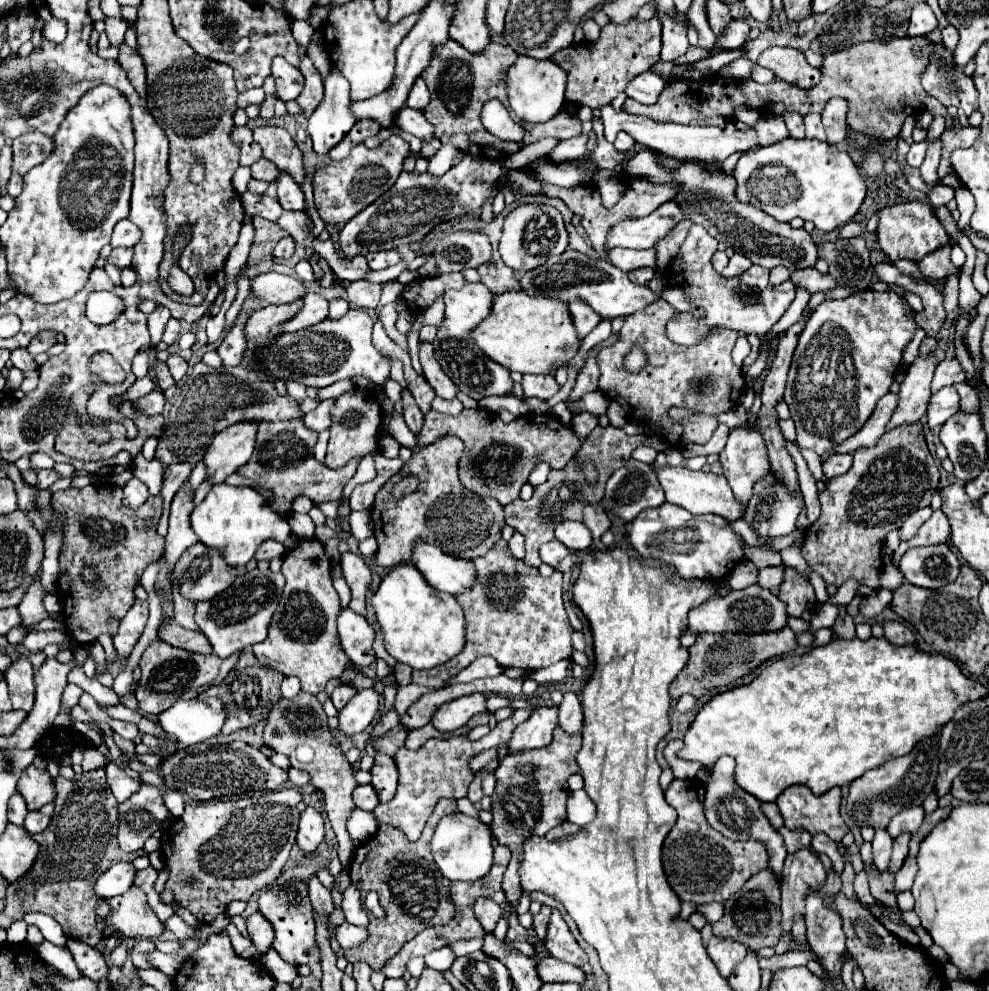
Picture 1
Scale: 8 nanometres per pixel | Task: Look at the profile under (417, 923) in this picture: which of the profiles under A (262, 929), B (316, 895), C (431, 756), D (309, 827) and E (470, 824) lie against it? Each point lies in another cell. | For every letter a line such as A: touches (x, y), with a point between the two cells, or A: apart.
A: apart
B: apart
C: touches (423, 827)
D: apart
E: touches (440, 871)

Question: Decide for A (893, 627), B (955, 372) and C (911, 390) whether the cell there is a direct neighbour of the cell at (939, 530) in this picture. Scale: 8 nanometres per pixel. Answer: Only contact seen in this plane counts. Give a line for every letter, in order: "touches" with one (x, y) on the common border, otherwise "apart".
A: apart
B: apart
C: apart

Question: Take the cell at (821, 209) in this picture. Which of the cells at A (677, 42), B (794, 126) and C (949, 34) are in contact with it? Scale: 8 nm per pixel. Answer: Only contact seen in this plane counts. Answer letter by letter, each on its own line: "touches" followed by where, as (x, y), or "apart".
A: apart
B: touches (795, 137)
C: apart

